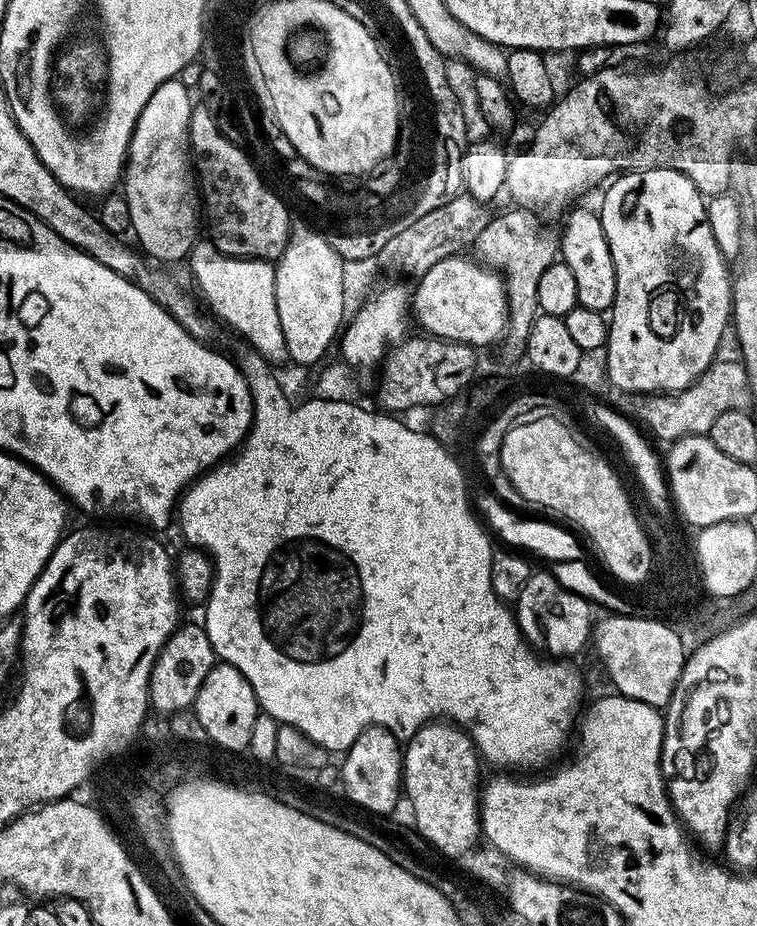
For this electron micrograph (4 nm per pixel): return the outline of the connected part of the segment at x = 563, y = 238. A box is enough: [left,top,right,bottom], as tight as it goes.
[558,208,616,313]

